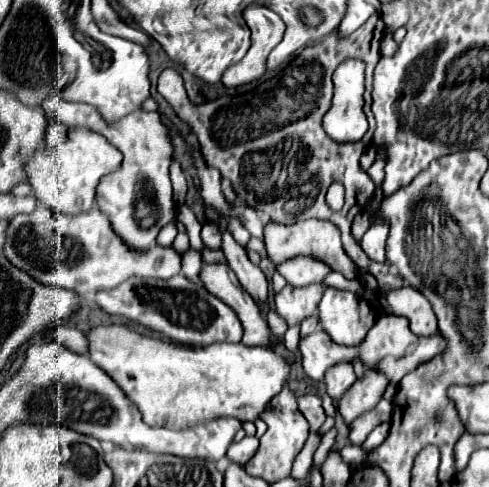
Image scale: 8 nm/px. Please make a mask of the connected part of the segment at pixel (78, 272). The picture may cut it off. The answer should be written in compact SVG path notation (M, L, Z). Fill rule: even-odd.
M38 207L36 211L28 213L28 215L16 215L8 221L4 255L14 267L28 273L32 279L36 279L44 285L70 289L70 291L80 293L80 295L98 293L102 289L114 289L130 277L170 279L170 277L180 273L180 253L174 247L152 245L148 251L138 251L138 249L128 247L114 233L108 217L100 209L90 209L90 211L84 211L78 215L54 215L48 207Z

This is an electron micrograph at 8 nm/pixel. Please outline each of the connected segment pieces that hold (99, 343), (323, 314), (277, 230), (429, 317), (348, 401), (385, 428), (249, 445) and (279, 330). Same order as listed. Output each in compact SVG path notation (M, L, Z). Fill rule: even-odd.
M100 325L86 331L90 359L106 371L138 405L142 421L150 427L184 429L200 421L216 417L236 417L240 421L256 421L266 411L268 403L290 383L290 363L270 347L248 347L244 343L214 343L206 349L176 347L146 335L140 335L124 325Z
M326 287L318 305L318 317L322 329L332 341L338 345L356 347L376 323L378 313L362 295Z
M306 219L306 221L298 221L296 225L280 225L274 221L268 221L264 225L264 245L266 245L266 253L268 259L272 263L282 263L290 257L298 257L298 255L310 255L322 263L326 263L332 271L342 273L346 279L356 279L356 265L354 261L344 253L342 243L340 243L340 229L336 229L336 225L332 221L322 221L322 219Z
M402 287L392 295L392 313L404 315L410 321L412 333L434 335L438 329L432 305L414 287Z
M368 369L362 379L358 379L352 389L338 401L338 411L344 417L346 425L350 425L358 415L370 411L388 387L388 379L384 373L376 369Z
M380 423L378 427L374 427L374 429L370 431L368 439L364 441L364 449L366 449L366 451L376 449L376 447L388 437L388 431L390 431L390 423Z
M244 437L242 441L238 443L232 443L228 447L228 453L226 457L232 461L232 463L238 463L238 465L244 465L258 449L258 439L256 437Z
M270 311L267 317L268 324L275 335L283 336L288 329L288 325L278 313Z

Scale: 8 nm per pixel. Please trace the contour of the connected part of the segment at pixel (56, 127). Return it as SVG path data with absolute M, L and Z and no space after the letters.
M50 119L48 123L48 131L46 131L46 145L48 147L54 147L54 145L62 145L66 141L66 127L56 121L56 119Z

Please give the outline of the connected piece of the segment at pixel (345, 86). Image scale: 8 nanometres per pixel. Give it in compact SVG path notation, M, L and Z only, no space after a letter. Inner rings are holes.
M347 59L343 61L333 73L334 95L332 107L324 115L324 131L334 139L334 141L358 141L362 135L368 131L368 121L362 111L365 92L365 64L359 59Z

